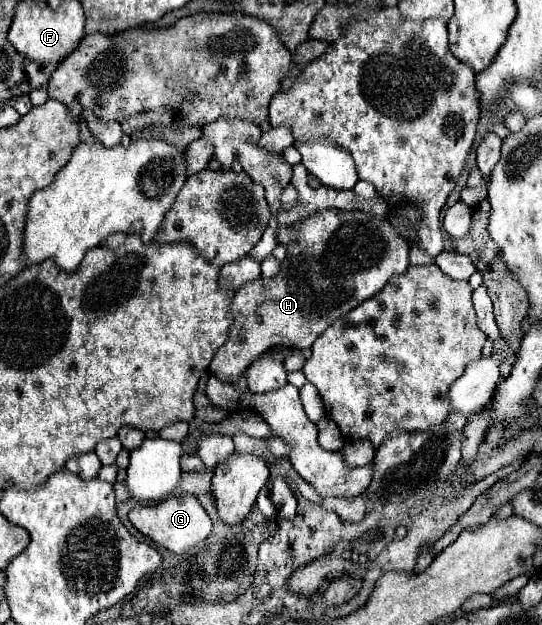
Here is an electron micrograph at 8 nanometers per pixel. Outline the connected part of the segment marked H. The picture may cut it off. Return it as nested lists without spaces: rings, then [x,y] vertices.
[[[326,209],[308,217],[304,223],[300,223],[298,239],[288,245],[288,255],[294,255],[294,259],[286,257],[276,277],[258,277],[256,281],[244,283],[236,291],[230,307],[234,321],[230,325],[226,343],[216,351],[210,363],[210,371],[216,373],[222,381],[232,383],[254,359],[258,359],[274,345],[286,345],[292,349],[310,347],[316,337],[326,331],[326,327],[330,327],[336,319],[346,315],[364,299],[378,293],[392,275],[404,273],[408,269],[408,249],[408,241],[404,241],[394,231],[390,221],[386,217],[376,217],[374,213]]]

